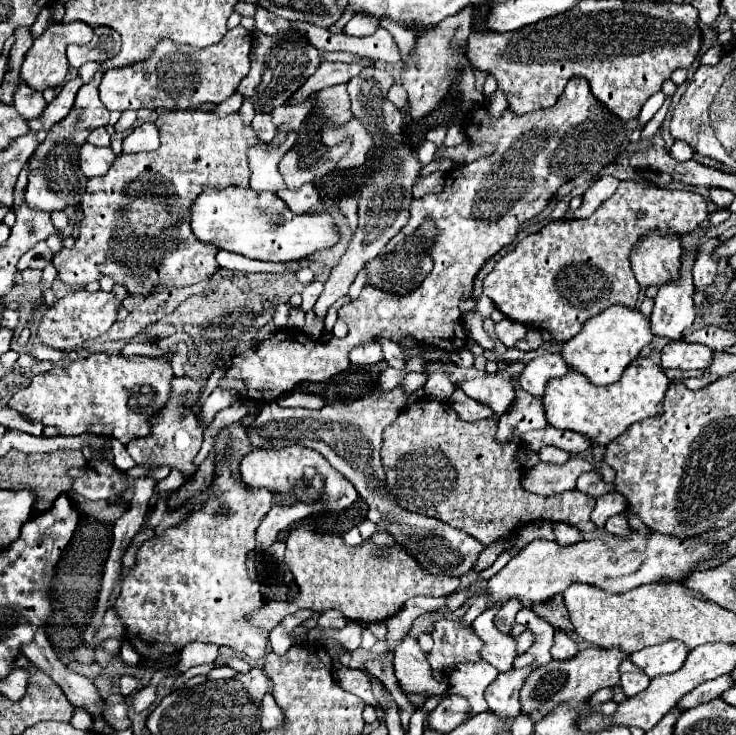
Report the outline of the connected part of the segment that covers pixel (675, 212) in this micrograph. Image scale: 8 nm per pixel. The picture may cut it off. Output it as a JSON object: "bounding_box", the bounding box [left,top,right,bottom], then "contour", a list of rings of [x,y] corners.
{"bounding_box":[483,180,707,342],"contour":[[[639,180],[621,182],[619,190],[605,200],[593,216],[585,220],[551,220],[539,232],[525,236],[517,246],[495,262],[493,270],[483,280],[483,294],[493,300],[493,304],[515,322],[529,322],[553,332],[557,342],[573,338],[591,316],[599,314],[611,304],[637,304],[639,284],[631,272],[629,250],[639,236],[647,230],[677,230],[677,234],[687,234],[695,230],[707,218],[707,202],[701,194],[689,190],[669,190],[659,186],[645,186]]]}

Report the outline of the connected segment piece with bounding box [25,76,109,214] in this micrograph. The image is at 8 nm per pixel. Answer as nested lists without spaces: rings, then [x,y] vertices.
[[[95,76],[91,82],[83,84],[77,92],[75,104],[71,112],[47,132],[47,138],[37,146],[35,154],[29,160],[29,184],[25,192],[27,206],[37,212],[61,212],[67,206],[77,206],[81,196],[87,190],[89,178],[79,168],[79,150],[85,144],[87,136],[97,126],[109,124],[109,110],[103,106],[97,94],[99,78]]]

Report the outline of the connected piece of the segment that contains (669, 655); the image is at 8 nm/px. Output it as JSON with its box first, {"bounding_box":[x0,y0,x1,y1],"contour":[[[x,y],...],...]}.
{"bounding_box":[629,640,689,678],"contour":[[[667,640],[663,644],[655,644],[655,646],[647,646],[643,650],[637,650],[629,658],[649,678],[655,678],[655,676],[671,674],[673,666],[681,668],[685,658],[687,658],[687,654],[689,654],[689,650],[687,650],[687,646],[683,642]]]}

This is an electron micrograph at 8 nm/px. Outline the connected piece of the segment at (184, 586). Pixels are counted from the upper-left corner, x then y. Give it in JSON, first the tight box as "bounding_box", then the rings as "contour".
{"bounding_box":[115,462,273,660],"contour":[[[223,462],[217,466],[215,482],[215,498],[209,498],[183,524],[143,542],[135,566],[121,584],[115,608],[127,628],[127,640],[144,660],[175,655],[189,642],[231,646],[251,660],[267,654],[269,632],[257,632],[243,622],[245,614],[265,604],[259,582],[247,574],[245,560],[255,548],[255,530],[269,512],[273,496],[237,482]]]}

